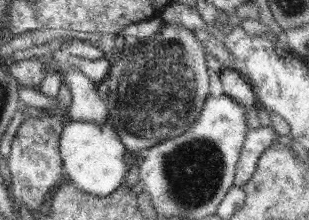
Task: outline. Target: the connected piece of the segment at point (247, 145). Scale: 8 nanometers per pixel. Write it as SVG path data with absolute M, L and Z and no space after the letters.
M271 126L246 131L244 146L241 148L240 158L236 163L234 185L242 187L252 178L260 155L268 146L274 144L277 138L278 134Z

